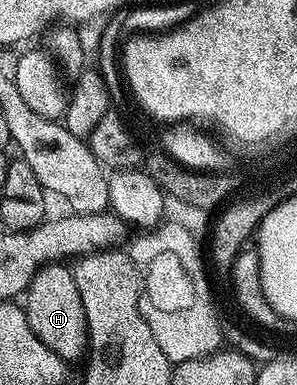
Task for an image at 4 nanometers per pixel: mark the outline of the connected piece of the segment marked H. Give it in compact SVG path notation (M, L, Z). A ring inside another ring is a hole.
M64 262L43 264L28 284L26 299L22 307L26 314L26 322L30 322L30 330L38 334L38 342L46 346L54 354L58 354L65 362L73 362L85 355L88 350L88 323L86 310L82 310L82 294L78 294L78 286L72 277L72 269Z

